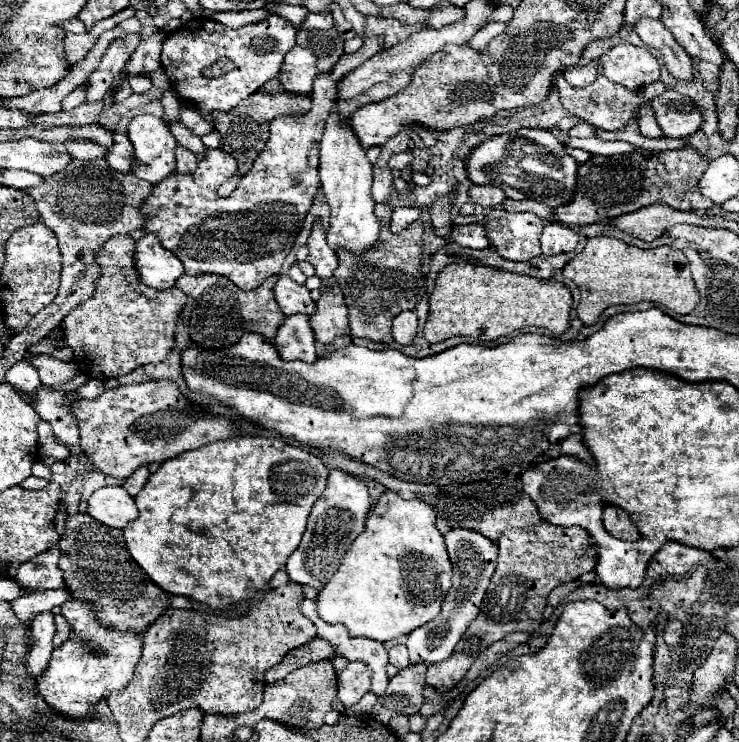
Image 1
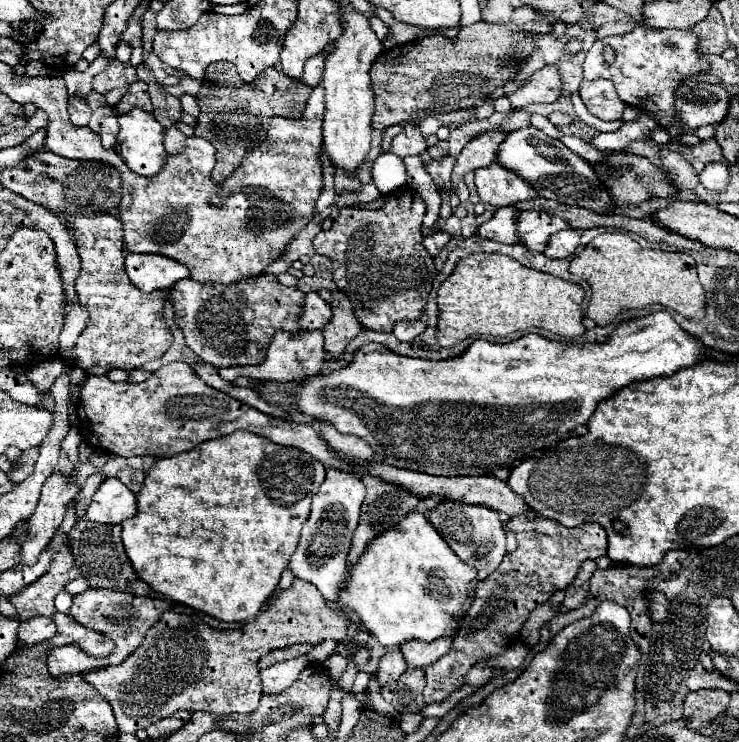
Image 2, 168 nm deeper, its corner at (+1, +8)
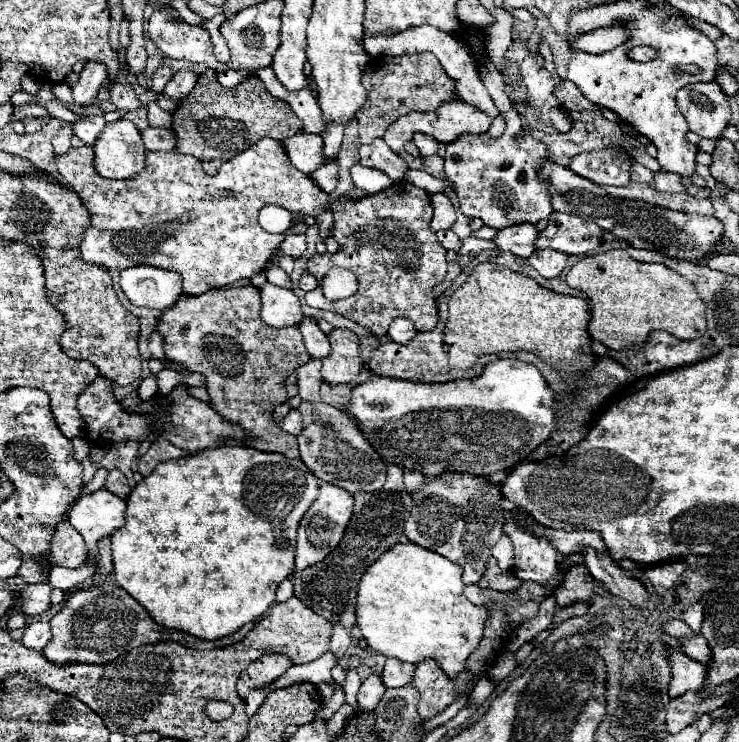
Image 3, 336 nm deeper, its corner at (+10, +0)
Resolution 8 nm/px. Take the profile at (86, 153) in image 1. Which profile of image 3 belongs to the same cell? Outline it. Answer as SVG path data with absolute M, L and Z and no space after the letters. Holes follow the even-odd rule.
M262 138L246 152L224 162L216 176L208 176L194 156L180 154L178 150L146 152L146 168L130 180L106 180L98 176L90 146L70 148L68 154L56 156L56 166L64 182L80 196L90 214L90 224L80 242L80 254L86 264L96 264L106 270L124 270L140 264L174 270L182 276L184 294L188 296L200 296L212 288L224 288L234 282L248 280L264 270L284 240L284 234L268 234L260 228L258 210L266 204L278 204L294 214L320 216L320 238L324 242L332 230L332 214L326 208L328 196L310 176L290 164L282 144L272 138Z

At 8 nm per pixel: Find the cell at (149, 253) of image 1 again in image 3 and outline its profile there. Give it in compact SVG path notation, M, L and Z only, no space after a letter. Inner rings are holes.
M134 266L120 272L120 288L134 306L166 310L182 294L182 278L172 270Z

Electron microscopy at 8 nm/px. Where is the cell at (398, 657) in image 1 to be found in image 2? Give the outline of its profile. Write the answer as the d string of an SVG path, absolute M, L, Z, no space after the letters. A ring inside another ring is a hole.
M399 650L387 652L387 654L381 658L379 670L377 670L379 686L385 686L387 682L397 680L397 678L405 672L405 668L407 668L407 664L403 664L403 656L399 656Z

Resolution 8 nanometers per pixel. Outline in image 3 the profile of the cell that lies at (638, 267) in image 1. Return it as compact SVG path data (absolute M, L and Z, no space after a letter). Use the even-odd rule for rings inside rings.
M626 250L580 258L566 274L566 282L588 296L592 312L588 332L610 350L642 348L656 330L664 330L680 340L702 338L706 332L706 306L694 284L664 264L638 262Z

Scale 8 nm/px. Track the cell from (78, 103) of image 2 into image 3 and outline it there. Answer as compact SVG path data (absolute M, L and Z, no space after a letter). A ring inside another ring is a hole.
M64 124L54 136L52 136L52 148L54 148L54 154L60 156L60 154L66 154L70 150L70 138L72 138L72 128L68 124Z

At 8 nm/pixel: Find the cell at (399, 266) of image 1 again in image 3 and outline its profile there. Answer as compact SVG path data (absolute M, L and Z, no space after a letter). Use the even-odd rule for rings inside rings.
M406 180L394 182L378 194L358 200L340 196L332 202L334 238L340 244L336 254L314 254L308 260L310 274L316 276L318 286L306 292L308 306L332 310L364 326L374 336L384 336L394 318L410 318L418 332L428 332L438 322L438 308L432 288L444 280L446 250L430 228L432 220L430 194ZM330 268L346 268L358 278L358 292L350 298L330 302L322 294L322 278Z

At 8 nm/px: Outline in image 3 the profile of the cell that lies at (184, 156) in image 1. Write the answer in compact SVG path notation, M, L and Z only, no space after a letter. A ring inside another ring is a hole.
M146 128L142 130L142 142L148 150L172 150L176 146L176 136L168 128Z

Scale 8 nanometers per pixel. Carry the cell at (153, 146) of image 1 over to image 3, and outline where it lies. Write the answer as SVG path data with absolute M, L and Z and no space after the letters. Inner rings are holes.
M128 120L106 122L92 150L94 168L104 178L126 180L144 170L146 148L140 130Z

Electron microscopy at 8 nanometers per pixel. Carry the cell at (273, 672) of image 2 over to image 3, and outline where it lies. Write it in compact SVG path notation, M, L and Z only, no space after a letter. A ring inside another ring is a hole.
M266 686L252 690L250 696L248 696L248 700L246 700L246 714L252 716L252 714L262 706L262 702L264 702L266 696L268 696L268 688L266 688Z

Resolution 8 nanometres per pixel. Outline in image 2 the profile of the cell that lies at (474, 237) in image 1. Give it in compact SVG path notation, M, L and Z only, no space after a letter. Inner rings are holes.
M499 208L491 220L477 228L477 234L481 238L489 238L495 242L517 244L519 236L515 230L515 214L517 214L515 208Z

